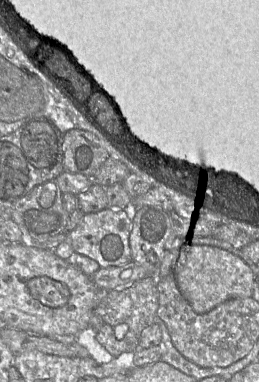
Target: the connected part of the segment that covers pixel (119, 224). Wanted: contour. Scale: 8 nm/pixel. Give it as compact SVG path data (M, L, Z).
M107 207L95 213L84 214L79 224L66 235L66 240L76 254L96 261L101 268L122 266L132 261L129 246L131 211Z

